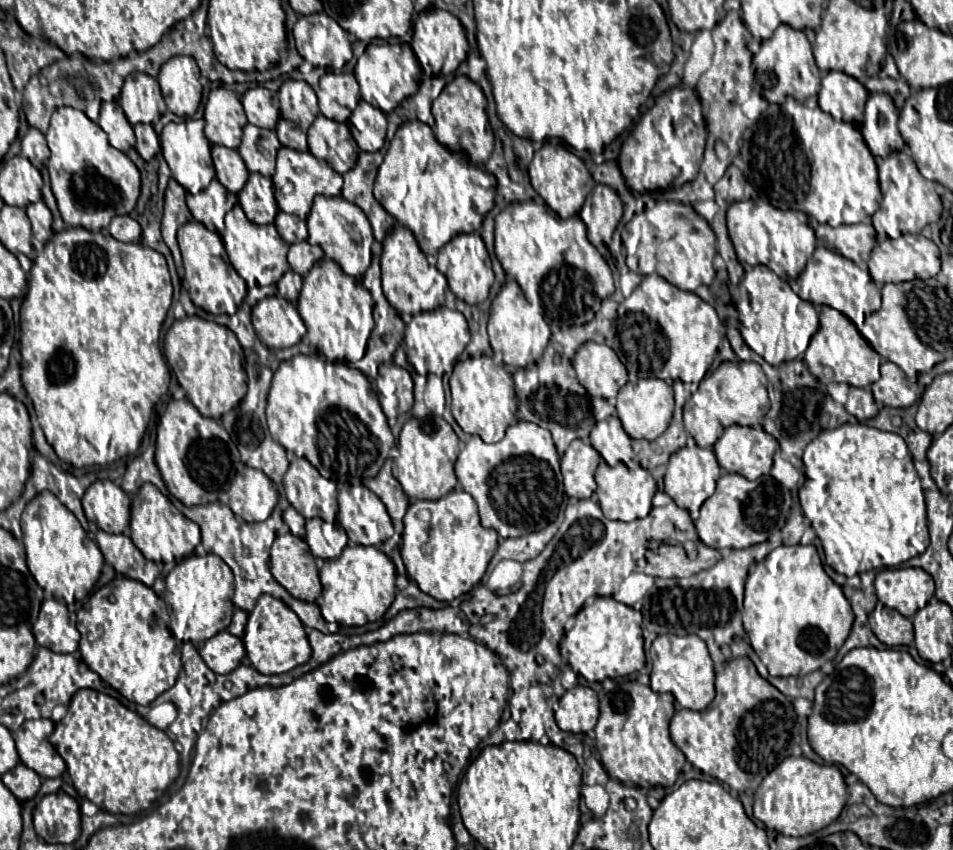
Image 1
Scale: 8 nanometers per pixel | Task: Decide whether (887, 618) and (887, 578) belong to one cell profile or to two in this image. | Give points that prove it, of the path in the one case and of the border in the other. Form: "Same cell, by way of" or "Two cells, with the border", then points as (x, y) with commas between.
Two cells, with the border (879, 602), (883, 603), (887, 608), (895, 609), (904, 617), (911, 618)

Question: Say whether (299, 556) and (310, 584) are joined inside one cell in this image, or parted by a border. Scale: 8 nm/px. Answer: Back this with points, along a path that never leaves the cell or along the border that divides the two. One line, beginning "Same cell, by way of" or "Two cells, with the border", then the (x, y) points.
Same cell, by way of (302, 571)

